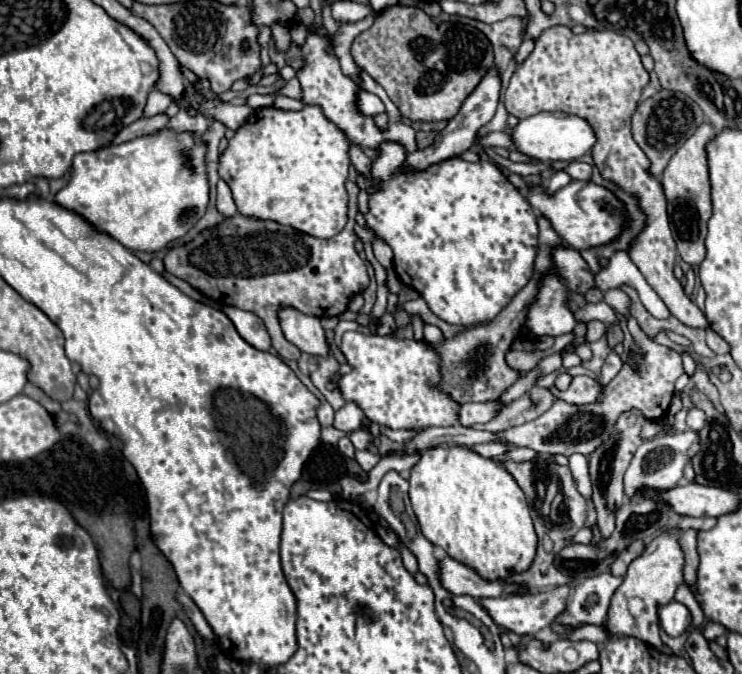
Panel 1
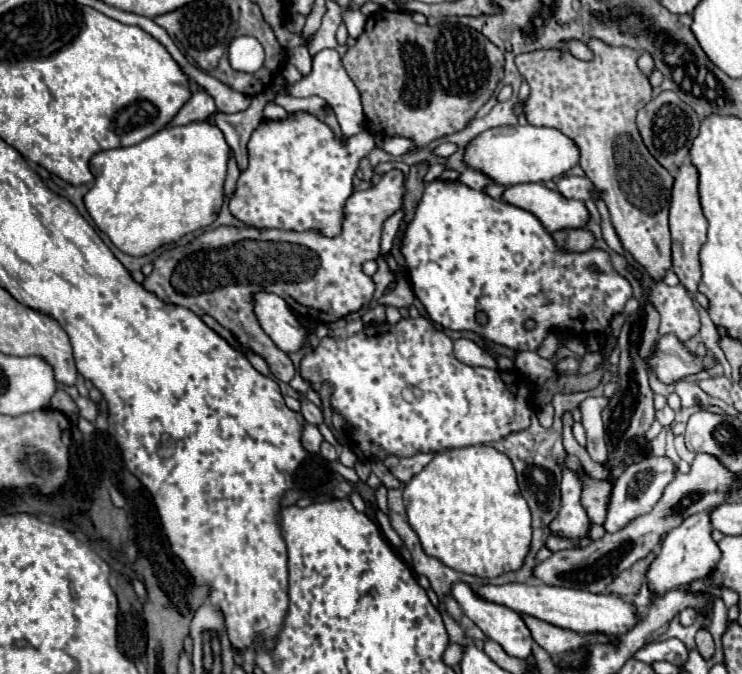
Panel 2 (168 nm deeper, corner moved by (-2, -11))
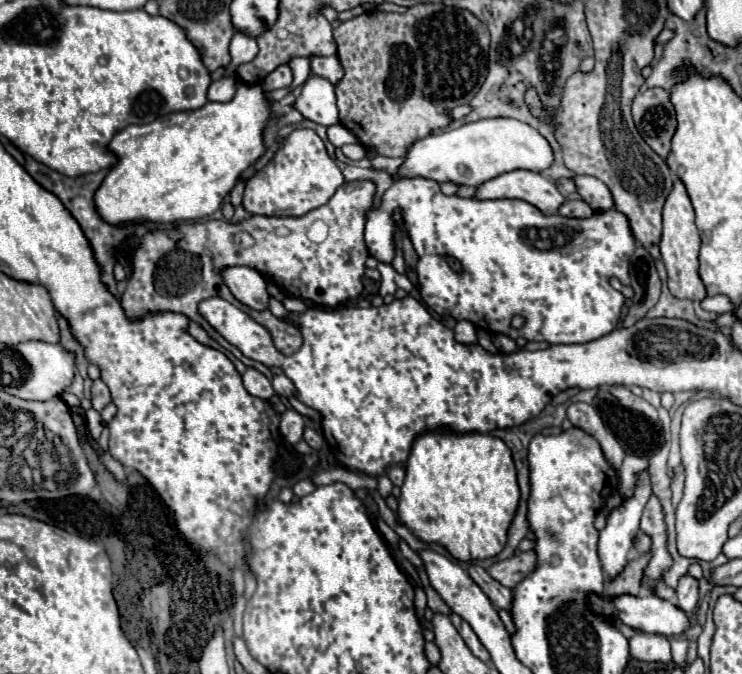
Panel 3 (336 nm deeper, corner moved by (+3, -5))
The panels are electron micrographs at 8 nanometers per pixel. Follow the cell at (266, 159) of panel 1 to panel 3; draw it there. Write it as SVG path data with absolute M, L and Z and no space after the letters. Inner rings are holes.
M296 128L284 138L272 160L248 178L242 206L246 212L260 216L304 216L324 206L342 184L344 176L328 156L322 138L312 128Z

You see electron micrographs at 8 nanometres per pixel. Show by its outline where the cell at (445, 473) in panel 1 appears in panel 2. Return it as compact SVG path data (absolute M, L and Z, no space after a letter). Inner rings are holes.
M467 446L467 448L437 452L433 456L433 460L417 476L413 476L409 484L405 484L405 488L403 488L403 500L405 500L405 508L407 508L409 526L419 536L423 552L427 556L439 558L443 564L447 564L449 568L453 568L457 572L475 574L475 576L481 576L481 578L495 578L495 576L499 576L503 572L519 570L521 564L523 564L523 558L529 552L529 544L531 544L531 512L529 512L529 506L527 506L525 498L521 496L521 490L519 490L519 484L517 484L517 476L515 476L515 468L513 468L509 456L505 456L503 452L497 452L493 446Z

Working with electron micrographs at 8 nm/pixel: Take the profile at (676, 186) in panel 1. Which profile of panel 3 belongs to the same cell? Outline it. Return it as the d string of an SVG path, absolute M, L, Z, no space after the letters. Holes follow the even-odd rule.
M676 178L674 188L668 194L664 204L664 232L660 240L662 262L668 270L668 288L676 298L702 300L706 296L704 284L700 282L700 276L698 276L698 248L700 248L700 234L694 224L694 208L690 204L684 184Z

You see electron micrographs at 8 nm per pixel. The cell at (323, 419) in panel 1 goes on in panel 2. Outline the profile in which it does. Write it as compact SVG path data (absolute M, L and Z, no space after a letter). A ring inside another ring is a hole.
M301 394L299 396L299 402L301 402L301 414L303 414L303 418L309 422L309 424L321 424L323 422L323 414L321 414L321 410L305 396L305 394Z

